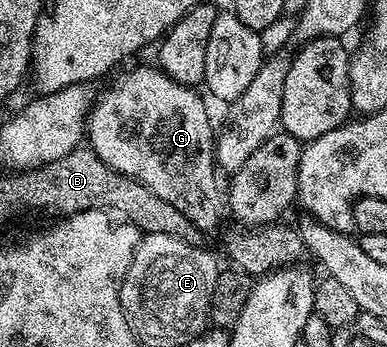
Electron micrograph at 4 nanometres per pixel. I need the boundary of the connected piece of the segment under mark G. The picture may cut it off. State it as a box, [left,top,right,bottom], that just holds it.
[85,64,225,231]

